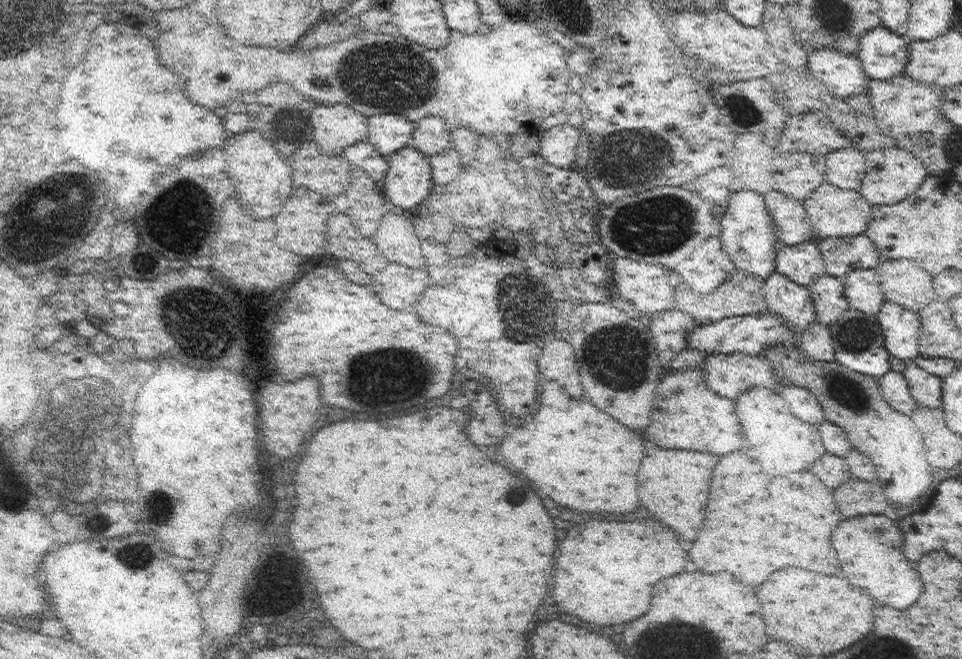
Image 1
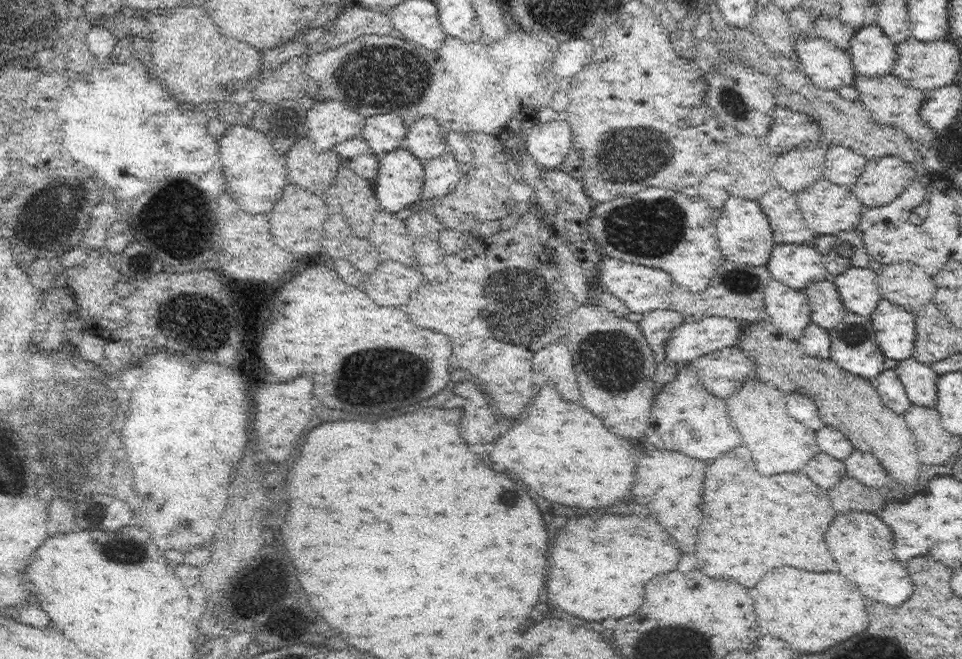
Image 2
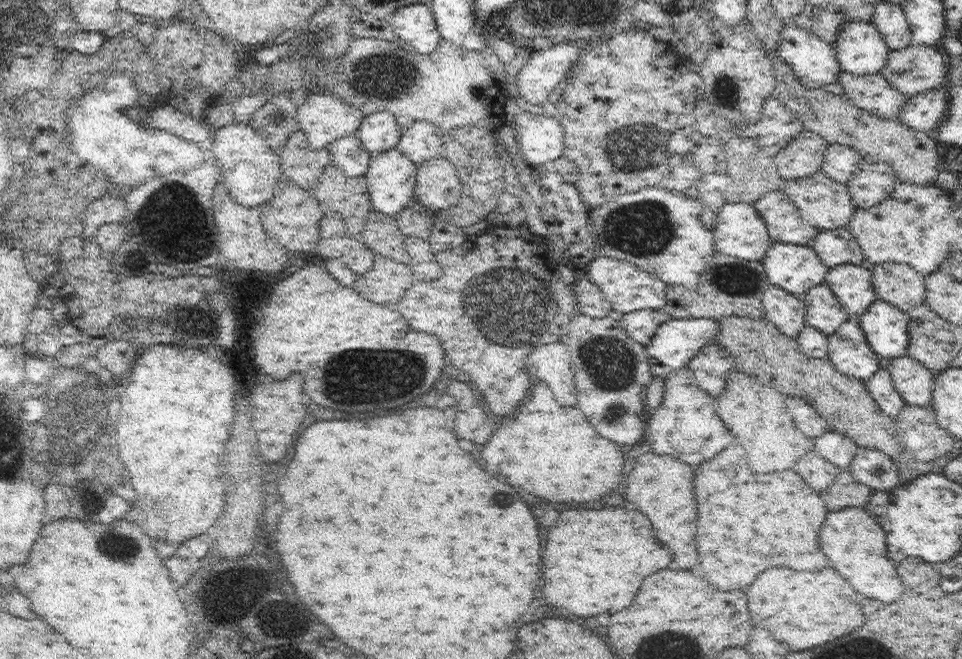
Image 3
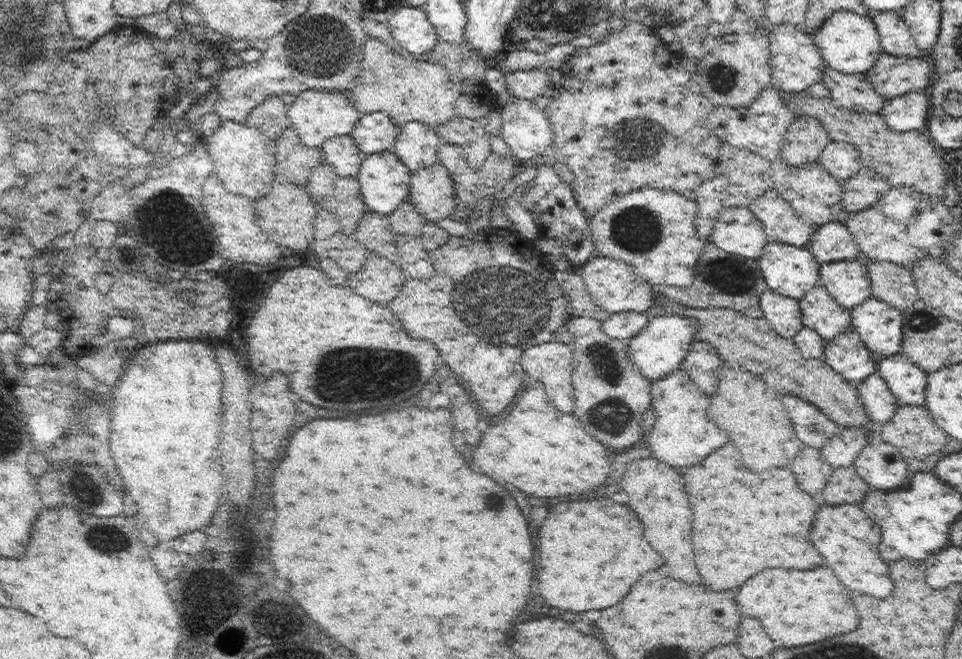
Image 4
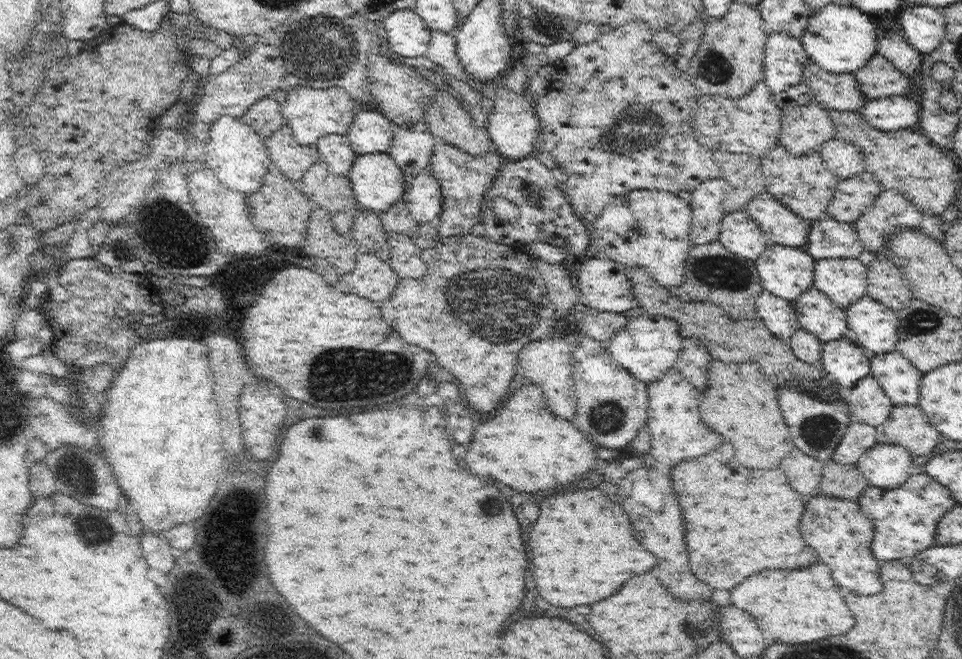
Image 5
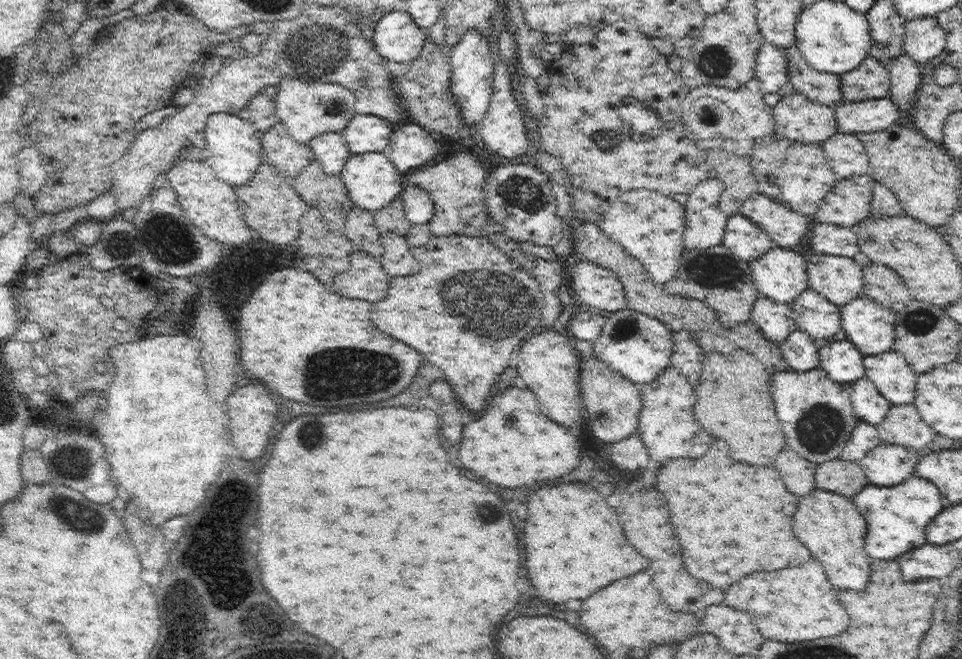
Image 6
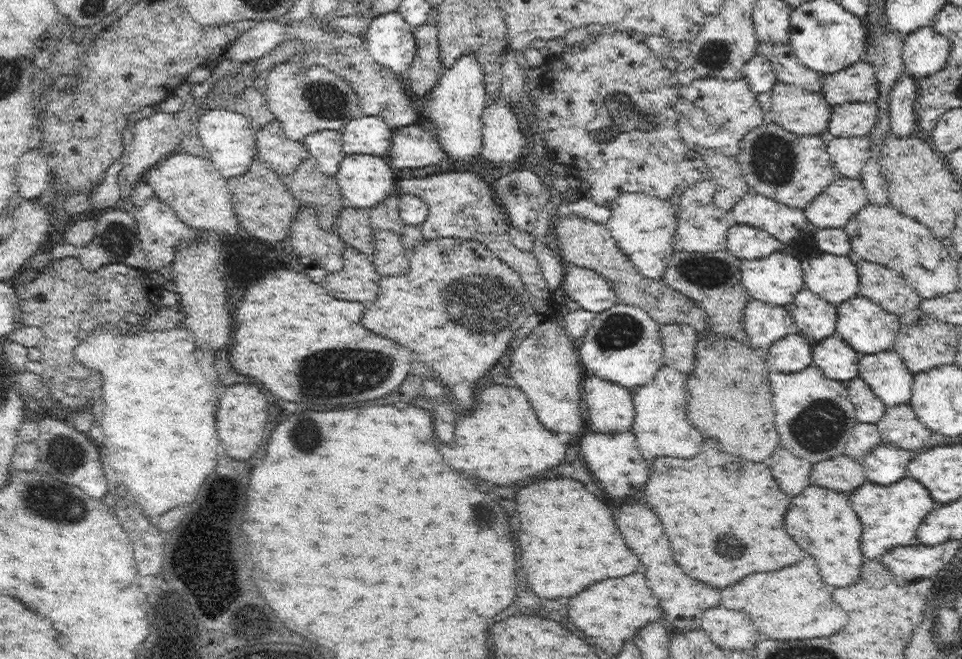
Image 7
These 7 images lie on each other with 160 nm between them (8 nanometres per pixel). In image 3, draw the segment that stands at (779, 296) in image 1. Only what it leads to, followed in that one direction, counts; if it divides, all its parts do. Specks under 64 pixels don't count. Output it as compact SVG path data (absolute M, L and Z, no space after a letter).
M769 284L761 299L766 316L777 327L784 329L788 336L796 338L806 325L804 299L774 284Z

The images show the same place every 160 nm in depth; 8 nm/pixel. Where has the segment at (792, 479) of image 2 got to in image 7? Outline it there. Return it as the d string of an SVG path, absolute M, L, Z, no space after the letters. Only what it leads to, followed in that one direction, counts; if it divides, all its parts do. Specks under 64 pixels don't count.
M714 440L704 442L700 454L690 460L666 460L666 457L655 460L648 472L650 478L644 496L648 506L662 520L674 558L688 576L716 588L726 588L726 584L736 584L752 572L786 568L804 558L804 552L784 530L784 516L790 508L790 498L782 494L766 464L748 462L722 450L718 452L718 442Z

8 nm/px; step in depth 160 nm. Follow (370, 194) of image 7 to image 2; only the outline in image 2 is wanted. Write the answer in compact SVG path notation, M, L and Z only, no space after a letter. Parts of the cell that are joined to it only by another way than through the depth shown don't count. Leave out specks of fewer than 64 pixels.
M404 145L385 153L378 158L378 172L372 180L374 192L380 208L398 212L416 203L421 196L424 184L424 165Z

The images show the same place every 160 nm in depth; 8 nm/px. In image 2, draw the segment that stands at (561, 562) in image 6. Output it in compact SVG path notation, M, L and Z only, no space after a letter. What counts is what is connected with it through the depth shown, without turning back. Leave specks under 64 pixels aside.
M572 516L560 530L548 566L548 596L564 612L576 614L584 620L606 620L610 616L624 618L634 614L644 600L644 586L656 574L676 568L682 552L668 536L668 532L654 518L640 516Z

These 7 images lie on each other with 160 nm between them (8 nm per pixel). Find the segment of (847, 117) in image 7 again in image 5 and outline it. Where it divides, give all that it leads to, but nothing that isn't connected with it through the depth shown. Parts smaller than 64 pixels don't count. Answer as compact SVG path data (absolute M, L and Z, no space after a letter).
M892 95L878 99L868 99L856 112L862 113L864 119L873 127L883 131L894 131L900 128L908 128L910 126L918 126L920 123L919 117L920 105L913 99L906 96Z

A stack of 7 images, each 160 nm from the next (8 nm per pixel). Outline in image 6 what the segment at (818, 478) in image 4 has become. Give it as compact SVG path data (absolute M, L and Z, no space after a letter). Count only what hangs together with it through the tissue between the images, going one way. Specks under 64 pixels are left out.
M780 452L774 460L774 466L780 472L788 492L796 496L806 496L814 488L817 465L800 458L796 452Z

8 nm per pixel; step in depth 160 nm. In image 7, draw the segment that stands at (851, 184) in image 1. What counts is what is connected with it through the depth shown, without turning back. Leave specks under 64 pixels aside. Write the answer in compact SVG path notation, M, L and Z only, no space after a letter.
M833 137L826 143L837 176L859 178L871 154L869 137Z

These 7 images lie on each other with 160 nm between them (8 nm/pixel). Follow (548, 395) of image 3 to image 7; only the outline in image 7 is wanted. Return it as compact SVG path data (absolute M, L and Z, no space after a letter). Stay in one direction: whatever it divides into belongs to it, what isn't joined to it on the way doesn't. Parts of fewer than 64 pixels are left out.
M494 384L480 391L472 414L456 422L454 434L454 456L450 466L470 476L476 474L478 478L492 476L492 482L500 486L546 472L566 458L566 446L554 432L538 422L524 392L510 386Z

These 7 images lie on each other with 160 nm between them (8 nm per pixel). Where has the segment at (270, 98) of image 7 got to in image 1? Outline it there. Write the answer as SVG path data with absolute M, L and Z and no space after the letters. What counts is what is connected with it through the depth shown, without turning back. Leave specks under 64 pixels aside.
M318 106L312 110L314 138L320 150L326 154L342 154L346 146L352 146L368 136L368 118L357 110L342 106Z

